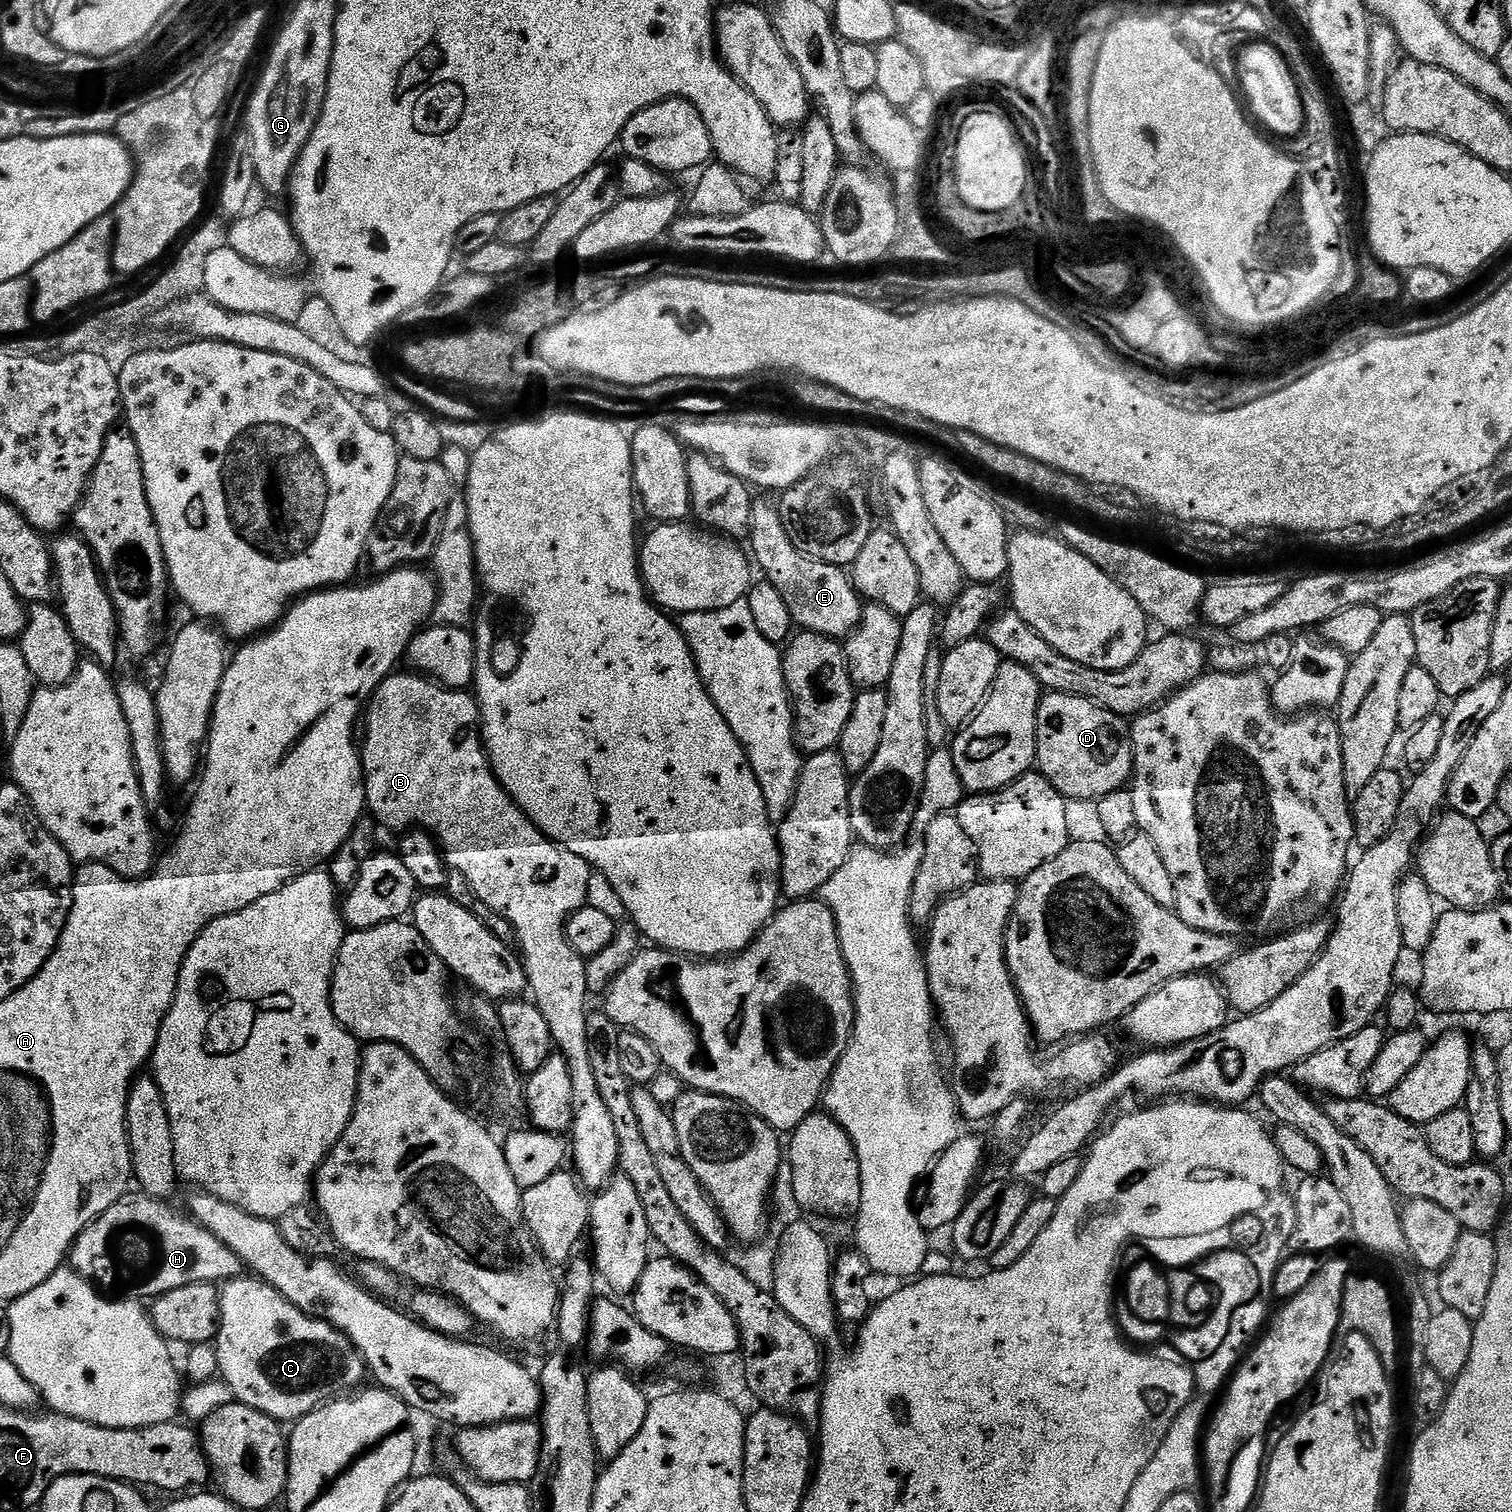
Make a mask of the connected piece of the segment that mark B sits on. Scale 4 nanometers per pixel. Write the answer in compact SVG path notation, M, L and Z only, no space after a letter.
M411 674L412 676L400 675L390 675L381 682L376 687L376 693L371 696L370 703L366 708L368 737L365 738L364 744L362 740L362 763L364 765L364 794L367 807L370 809L370 812L373 812L371 815L381 825L384 823L388 828L408 830L413 826L419 826L421 829L431 830L438 841L439 847L442 849L442 855L449 869L461 871L469 880L469 886L477 892L478 898L486 902L487 906L500 912L513 924L513 929L516 932L515 943L518 945L518 952L524 961L524 969L528 975L527 991L538 1006L538 1010L542 1010L542 1018L546 1018L546 1023L550 1025L552 1043L558 1049L559 1055L566 1058L566 1062L570 1066L570 1082L574 1082L574 1118L572 1119L572 1127L570 1129L570 1160L571 1163L576 1163L576 1168L574 1167L575 1175L585 1189L599 1190L605 1188L612 1181L613 1176L617 1175L620 1167L618 1135L615 1133L614 1121L610 1116L610 1111L608 1111L606 1103L604 1103L601 1094L599 1094L593 1067L590 1066L589 1047L587 1045L587 1018L590 1013L590 1006L588 1006L587 1000L590 999L590 993L588 991L588 983L586 982L586 960L585 957L576 953L574 946L570 946L570 942L564 933L564 928L568 925L569 918L588 903L590 878L594 869L582 857L574 854L570 848L566 848L562 844L556 844L553 840L548 839L543 832L539 832L534 826L532 819L513 802L510 794L500 785L495 772L492 771L489 765L488 753L484 751L484 741L481 733L478 731L480 705L475 695L468 690L445 688L443 684L437 684L420 674Z

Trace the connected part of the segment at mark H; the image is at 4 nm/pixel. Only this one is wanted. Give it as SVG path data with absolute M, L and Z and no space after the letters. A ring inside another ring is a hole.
M143 1190L129 1191L121 1200L114 1202L110 1210L86 1226L86 1230L82 1230L80 1237L72 1243L71 1267L105 1297L131 1298L137 1302L148 1302L157 1296L165 1296L170 1290L178 1290L178 1286L219 1285L245 1275L246 1265L242 1258L230 1246L226 1246L226 1242L214 1238L210 1230L187 1215L179 1216L168 1204L171 1203L149 1196Z

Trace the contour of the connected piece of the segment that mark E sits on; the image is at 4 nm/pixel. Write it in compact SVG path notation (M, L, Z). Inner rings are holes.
M757 499L752 505L752 540L751 555L757 569L765 572L767 583L776 587L778 594L790 606L792 623L797 629L833 638L847 638L860 625L860 613L862 611L862 597L852 584L852 577L839 564L831 564L825 560L817 560L815 556L809 556L803 547L797 546L788 537L788 531L784 529L784 519L780 516L775 503L767 504L766 501Z

